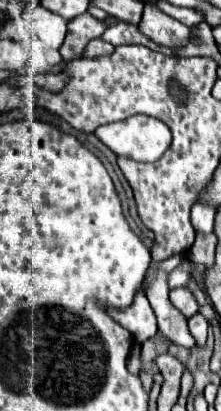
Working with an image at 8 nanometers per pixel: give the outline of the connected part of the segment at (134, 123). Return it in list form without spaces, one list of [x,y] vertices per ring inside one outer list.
[[[134,115],[134,117],[128,117],[124,121],[118,121],[118,123],[98,127],[96,137],[106,147],[110,147],[116,155],[126,155],[130,159],[144,161],[144,163],[156,161],[172,143],[172,133],[170,133],[168,125],[164,125],[160,119],[154,119],[154,117],[148,117],[148,115]]]

